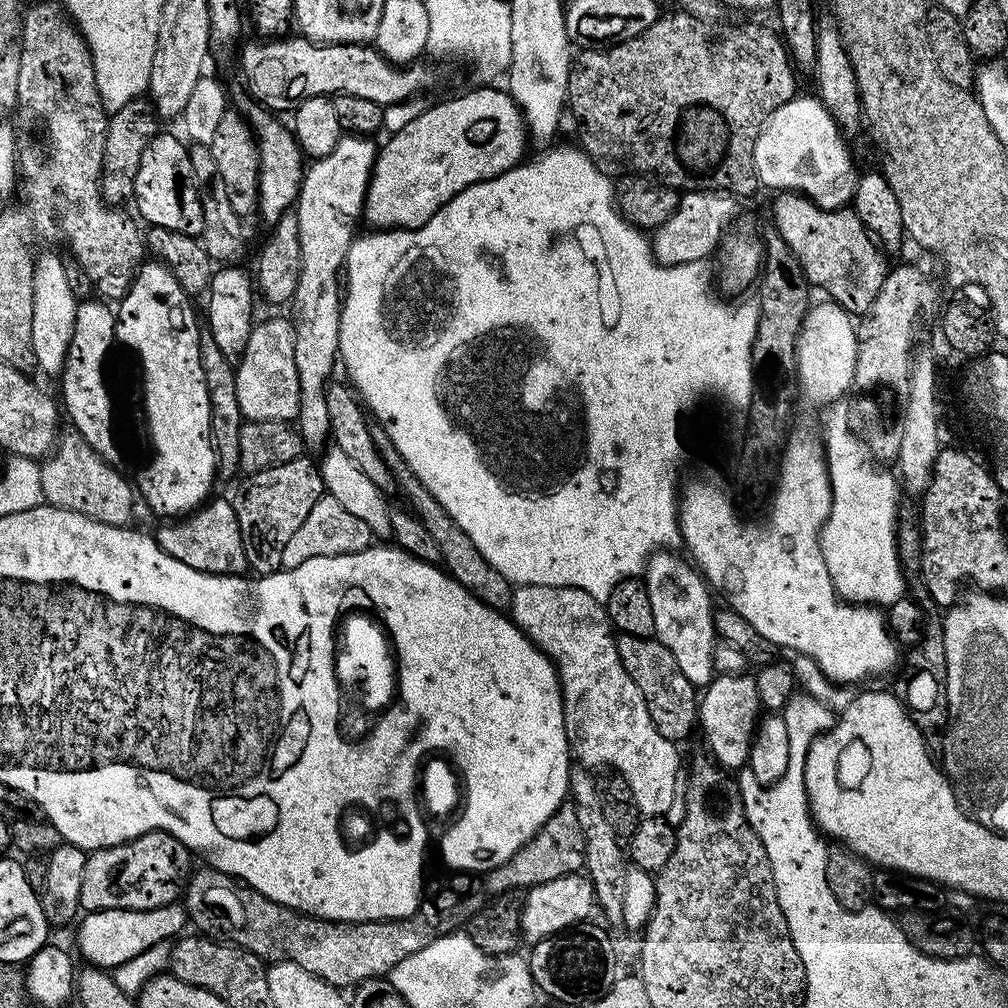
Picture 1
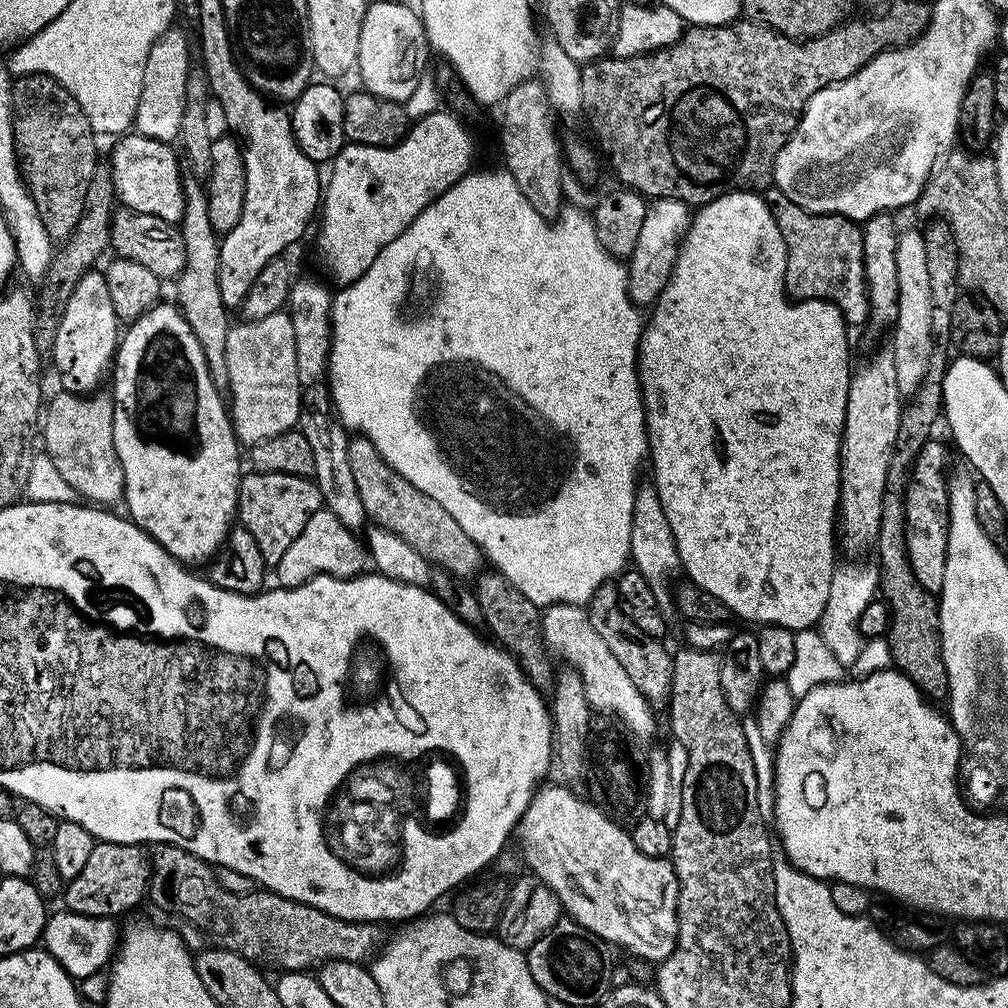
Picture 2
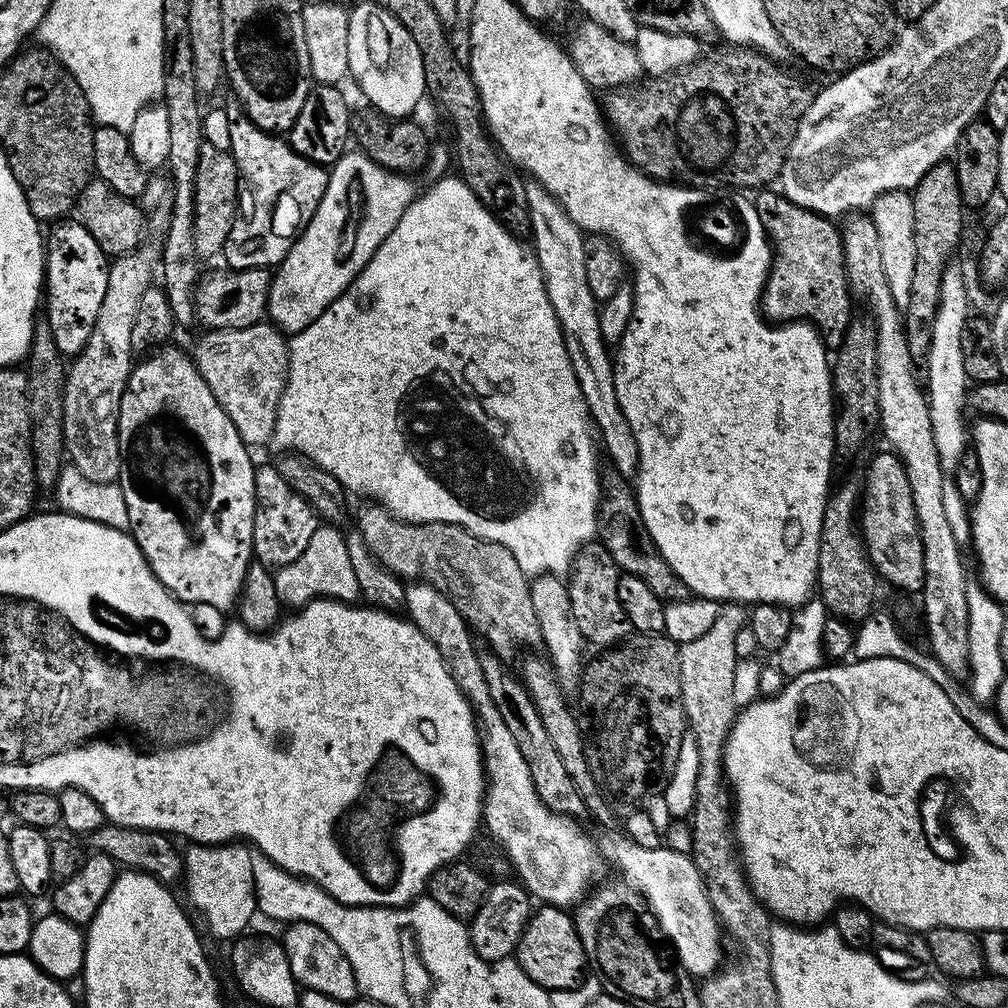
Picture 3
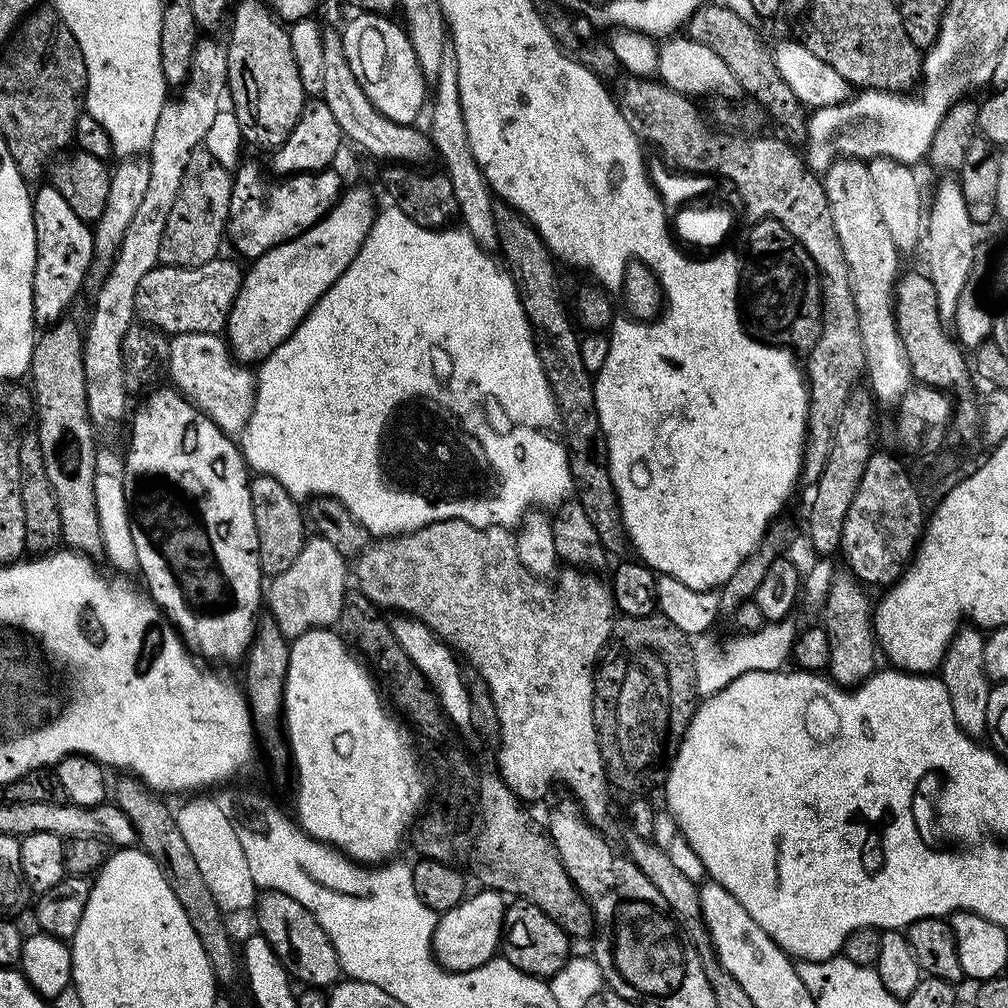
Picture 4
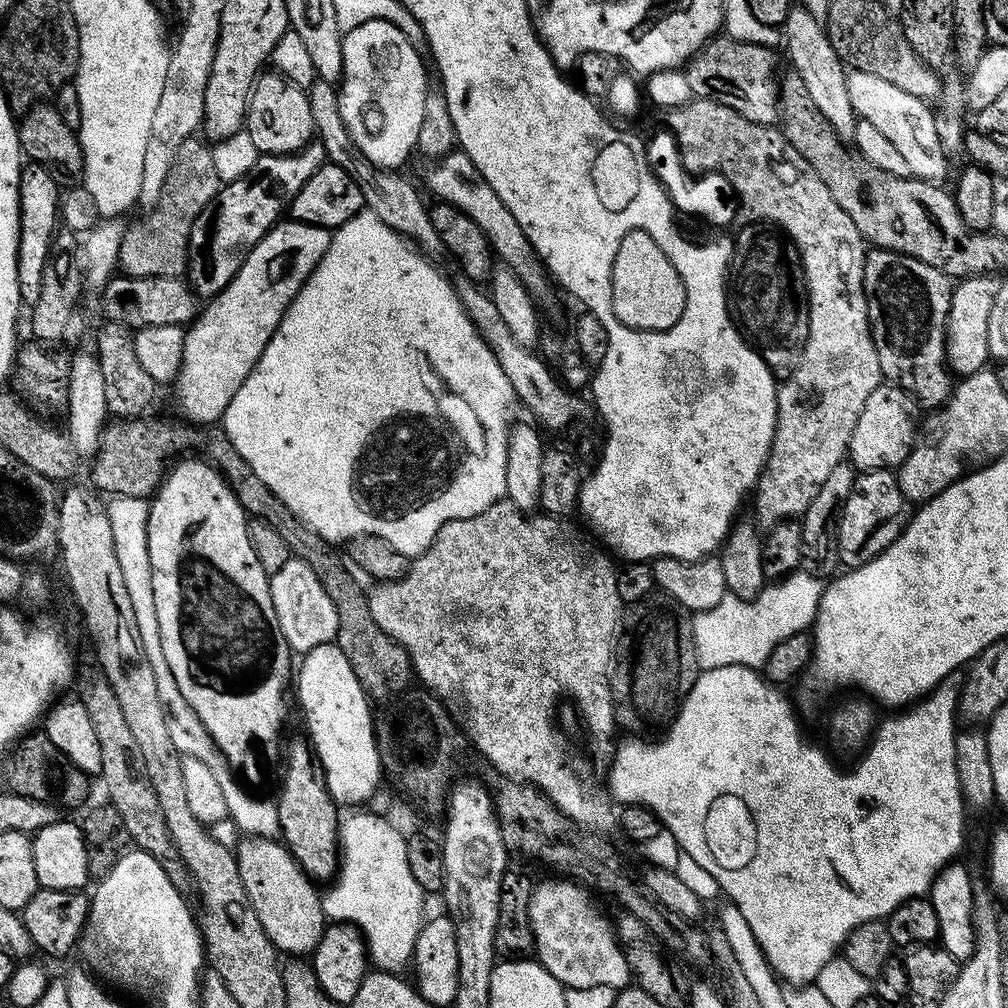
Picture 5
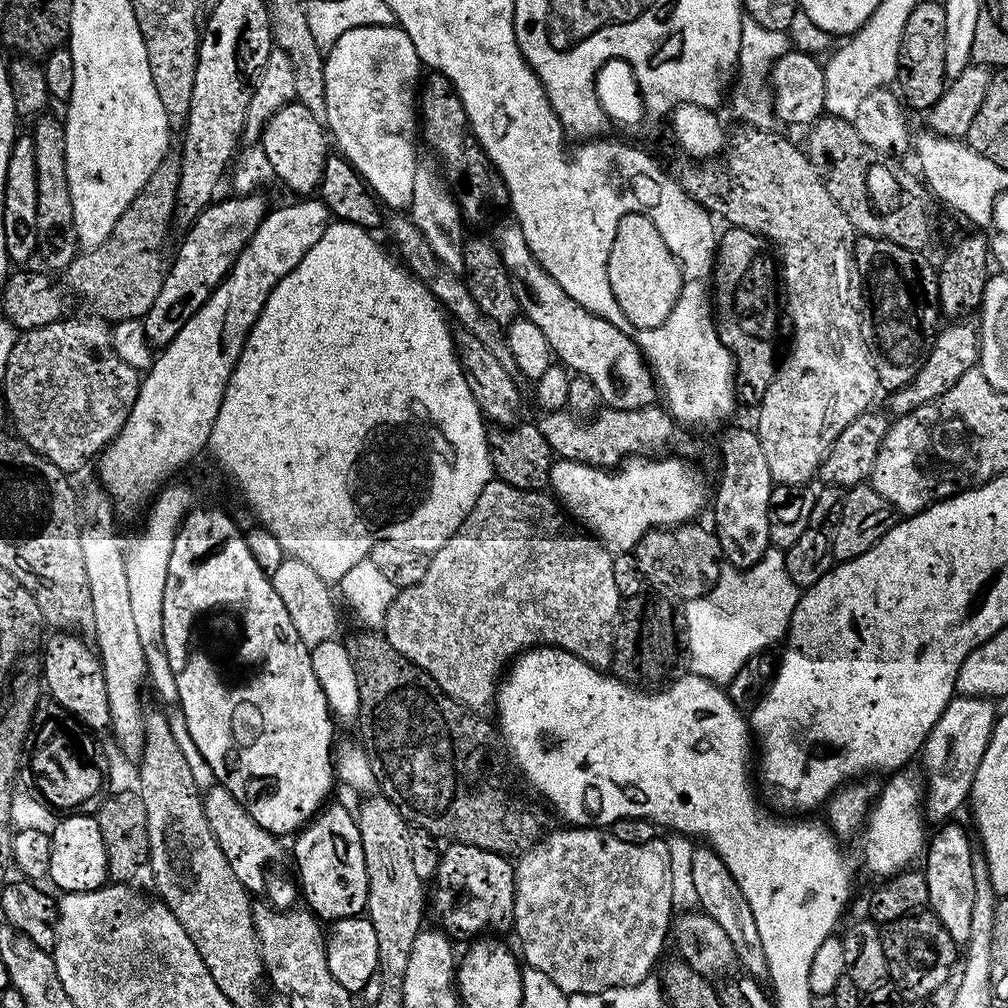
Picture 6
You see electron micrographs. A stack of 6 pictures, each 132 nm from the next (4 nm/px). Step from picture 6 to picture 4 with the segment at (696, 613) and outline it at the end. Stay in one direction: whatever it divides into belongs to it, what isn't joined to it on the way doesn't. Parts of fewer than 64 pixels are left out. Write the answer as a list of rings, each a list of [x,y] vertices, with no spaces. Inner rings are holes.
[[[791,619],[765,623],[764,628],[754,633],[740,632],[732,636],[719,648],[712,638],[704,638],[695,645],[696,653],[696,690],[701,697],[713,696],[720,692],[734,678],[751,672],[778,672],[789,663],[792,645],[796,643],[798,628]]]

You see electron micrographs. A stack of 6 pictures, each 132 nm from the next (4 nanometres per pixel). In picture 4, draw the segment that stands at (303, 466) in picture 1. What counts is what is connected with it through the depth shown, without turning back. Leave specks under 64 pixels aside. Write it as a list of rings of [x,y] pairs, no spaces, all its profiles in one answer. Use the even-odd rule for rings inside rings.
[[[259,474],[253,475],[248,482],[250,506],[254,510],[254,526],[258,530],[258,550],[260,551],[260,570],[265,577],[271,578],[290,570],[294,558],[302,554],[306,539],[306,516],[300,513],[297,497],[290,495],[286,486],[278,478]]]

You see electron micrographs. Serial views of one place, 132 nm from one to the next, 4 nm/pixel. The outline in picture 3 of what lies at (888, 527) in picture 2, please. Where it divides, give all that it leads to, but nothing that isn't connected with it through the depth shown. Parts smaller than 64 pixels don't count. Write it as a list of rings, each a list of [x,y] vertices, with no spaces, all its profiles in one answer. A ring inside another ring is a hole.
[[[951,163],[935,164],[911,189],[914,202],[914,278],[910,285],[910,302],[902,309],[904,333],[913,364],[928,363],[931,339],[934,338],[934,318],[938,314],[942,274],[953,263],[960,235],[964,232],[966,205],[958,190],[956,169]]]

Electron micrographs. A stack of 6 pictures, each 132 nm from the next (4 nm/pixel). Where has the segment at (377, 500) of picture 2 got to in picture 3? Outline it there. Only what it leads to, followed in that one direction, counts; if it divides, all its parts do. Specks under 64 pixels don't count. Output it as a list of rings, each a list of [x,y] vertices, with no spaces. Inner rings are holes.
[[[375,502],[365,503],[365,508],[357,514],[358,530],[374,558],[384,568],[389,568],[396,576],[408,582],[423,582],[445,592],[469,628],[477,637],[485,640],[487,647],[501,658],[515,650],[516,644],[541,643],[540,627],[534,614],[534,602],[530,602],[530,580],[518,566],[514,554],[506,546],[483,540],[470,534],[459,524],[412,524],[409,520],[398,520],[390,512],[385,512]]]

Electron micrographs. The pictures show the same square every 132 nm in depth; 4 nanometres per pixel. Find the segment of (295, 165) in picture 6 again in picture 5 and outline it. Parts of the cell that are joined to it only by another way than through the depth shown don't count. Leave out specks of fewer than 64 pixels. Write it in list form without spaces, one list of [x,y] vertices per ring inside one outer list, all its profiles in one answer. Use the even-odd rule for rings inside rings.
[[[275,70],[261,71],[252,85],[252,97],[248,100],[246,131],[253,140],[257,153],[269,156],[287,156],[313,143],[314,114],[310,114],[310,102],[305,89],[291,84]]]

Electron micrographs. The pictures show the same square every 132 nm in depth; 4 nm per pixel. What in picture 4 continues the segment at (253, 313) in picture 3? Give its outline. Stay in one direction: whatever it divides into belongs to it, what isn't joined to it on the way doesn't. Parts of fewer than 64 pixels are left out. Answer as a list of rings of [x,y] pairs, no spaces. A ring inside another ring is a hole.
[[[217,258],[193,268],[173,268],[171,266],[152,268],[150,274],[146,274],[146,278],[142,278],[142,282],[138,282],[138,290],[134,294],[136,320],[172,336],[191,332],[223,333],[228,327],[228,316],[232,313],[232,307],[236,304],[240,287],[244,281],[242,268],[239,268],[234,261],[224,259]]]

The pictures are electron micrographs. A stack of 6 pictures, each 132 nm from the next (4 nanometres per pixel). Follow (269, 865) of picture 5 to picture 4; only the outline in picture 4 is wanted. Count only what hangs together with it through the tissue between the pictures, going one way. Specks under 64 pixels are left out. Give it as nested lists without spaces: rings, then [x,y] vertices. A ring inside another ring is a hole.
[[[264,892],[255,903],[255,914],[259,935],[273,948],[293,981],[301,980],[309,989],[324,990],[341,979],[338,954],[326,930],[318,926],[314,914],[302,902],[294,902],[294,898],[281,892]]]

